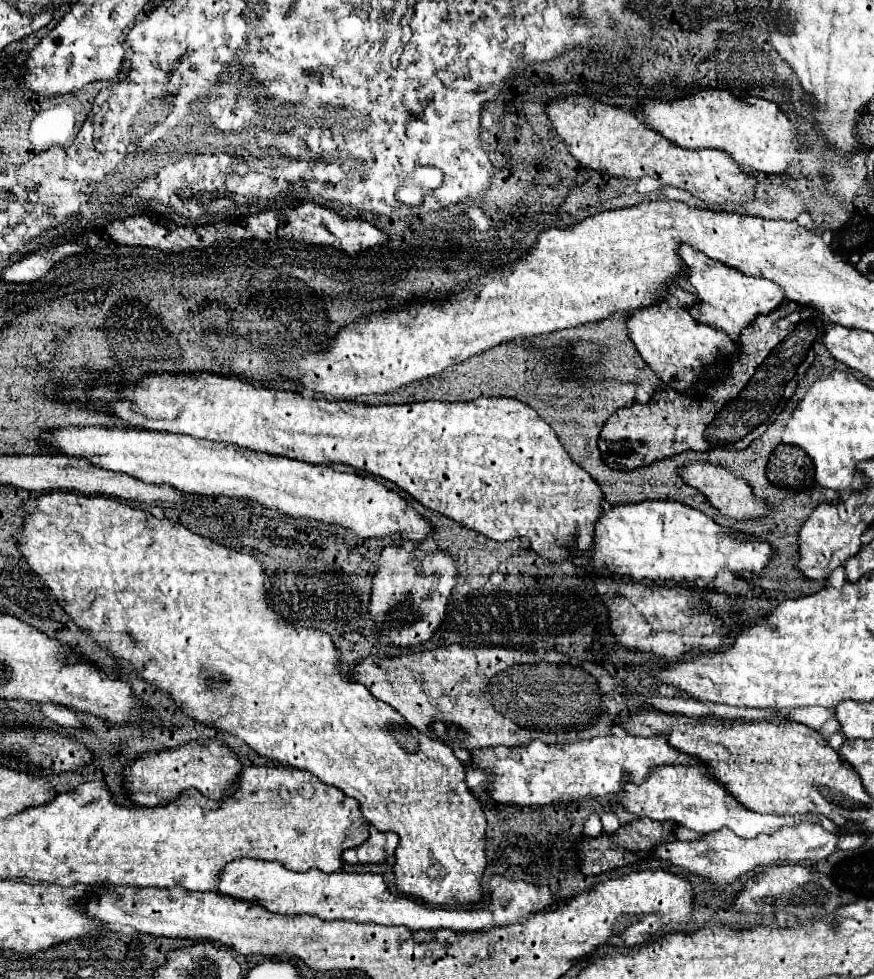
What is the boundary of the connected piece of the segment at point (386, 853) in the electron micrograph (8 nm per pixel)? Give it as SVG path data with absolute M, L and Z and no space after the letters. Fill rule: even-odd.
M370 826L370 836L364 844L356 848L356 858L352 858L352 862L358 862L358 864L386 862L392 858L396 846L398 846L398 834L380 832L374 826Z

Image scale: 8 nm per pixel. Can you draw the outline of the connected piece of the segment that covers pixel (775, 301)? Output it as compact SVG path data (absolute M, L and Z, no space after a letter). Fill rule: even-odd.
M684 244L678 248L678 254L682 256L684 264L688 266L690 284L696 288L698 304L694 304L690 308L690 314L700 324L706 324L706 326L710 326L714 330L720 330L724 334L734 330L740 336L742 330L748 328L754 322L756 316L770 314L784 302L782 288L778 284L774 284L772 280L746 276L746 274L742 274L734 268L728 268L726 264L722 264L718 260L712 260L706 254L696 252L694 248L684 246Z

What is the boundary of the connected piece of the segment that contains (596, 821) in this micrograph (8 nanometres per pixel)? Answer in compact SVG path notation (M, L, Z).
M590 816L584 824L584 834L594 838L594 836L600 836L602 834L602 824L600 824L600 818L598 816Z

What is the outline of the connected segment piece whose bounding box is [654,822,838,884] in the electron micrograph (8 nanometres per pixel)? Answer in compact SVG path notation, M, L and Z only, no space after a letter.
M798 822L796 828L784 828L778 834L772 836L756 836L752 840L744 840L734 836L728 828L722 828L722 832L706 834L700 840L694 842L682 842L682 840L670 840L666 844L660 844L654 854L660 860L666 860L678 868L686 868L690 872L698 872L706 878L710 878L714 884L730 884L740 874L752 870L754 866L778 866L778 864L798 864L800 860L824 860L830 854L836 852L838 846L838 834L826 832L820 824L812 822Z

